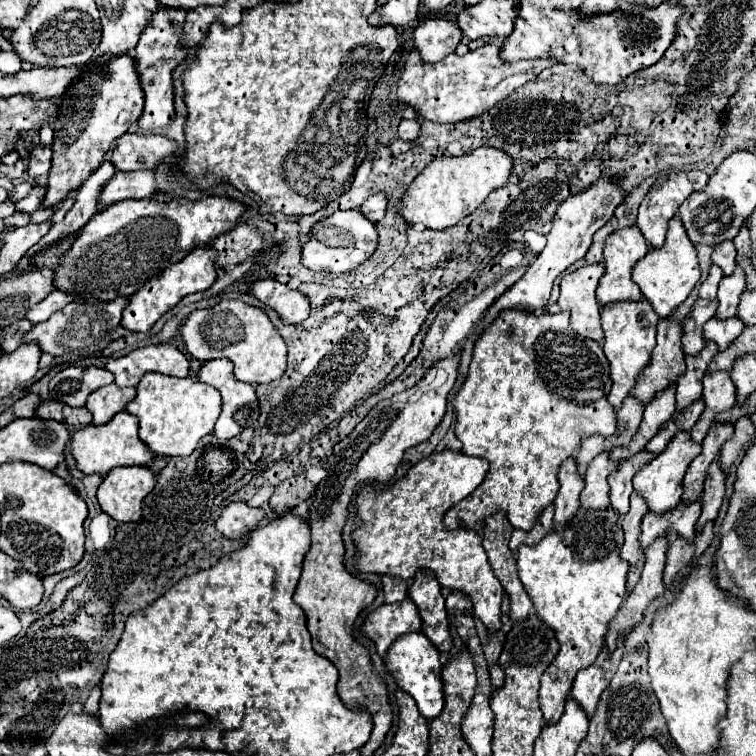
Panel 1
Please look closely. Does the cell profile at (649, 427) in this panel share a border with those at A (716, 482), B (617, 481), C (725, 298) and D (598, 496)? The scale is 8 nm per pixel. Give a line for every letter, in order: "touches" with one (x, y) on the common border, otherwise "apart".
A: apart
B: touches (630, 457)
C: apart
D: touches (612, 461)

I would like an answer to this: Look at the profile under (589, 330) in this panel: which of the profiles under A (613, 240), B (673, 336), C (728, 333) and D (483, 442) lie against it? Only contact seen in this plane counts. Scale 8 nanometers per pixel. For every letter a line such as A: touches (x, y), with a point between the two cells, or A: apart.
A: touches (597, 286)
B: apart
C: apart
D: touches (577, 332)

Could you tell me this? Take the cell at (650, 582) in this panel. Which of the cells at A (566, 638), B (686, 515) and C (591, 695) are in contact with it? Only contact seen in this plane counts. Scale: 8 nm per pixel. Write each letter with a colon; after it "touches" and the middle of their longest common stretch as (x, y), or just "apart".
A: touches (611, 620)
B: touches (655, 540)
C: touches (614, 649)

